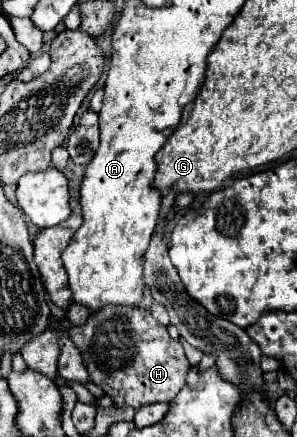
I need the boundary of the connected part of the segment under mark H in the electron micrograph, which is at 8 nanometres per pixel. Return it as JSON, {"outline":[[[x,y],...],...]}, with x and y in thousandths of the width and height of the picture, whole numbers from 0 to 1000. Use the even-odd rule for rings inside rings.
{"outline":[[[360,698],[354,707],[313,716],[279,748],[239,748],[239,776],[253,794],[279,812],[286,844],[300,854],[300,867],[333,881],[401,931],[455,931],[495,922],[569,922],[623,881],[623,858],[636,849],[636,826],[623,817],[623,803],[603,780],[576,776],[562,753],[508,721],[502,707],[481,703],[434,703],[434,698]]]}

